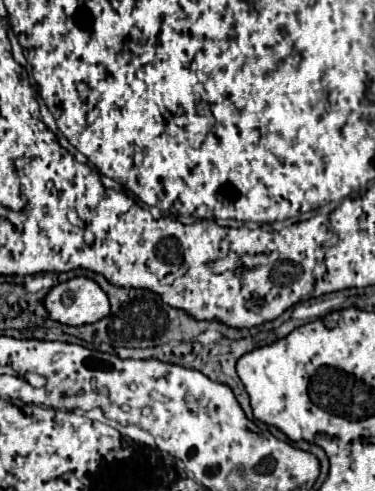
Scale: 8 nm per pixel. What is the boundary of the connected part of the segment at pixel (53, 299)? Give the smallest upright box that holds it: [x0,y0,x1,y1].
[44,276,110,326]

